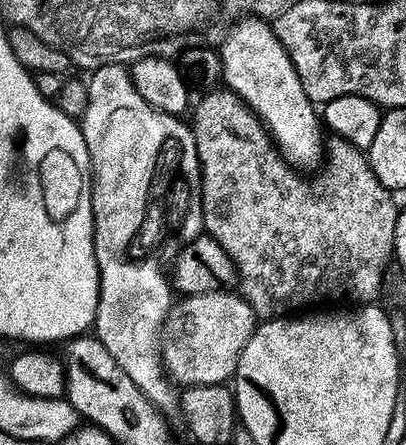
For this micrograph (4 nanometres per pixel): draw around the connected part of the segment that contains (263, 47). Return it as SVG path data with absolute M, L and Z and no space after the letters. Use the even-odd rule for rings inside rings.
M246 16L234 22L220 43L219 61L224 85L240 96L257 115L262 127L269 129L270 136L277 141L278 151L284 152L294 163L309 162L317 153L322 153L323 126L318 111L317 114L313 111L316 110L314 102L303 92L303 84L283 44L266 19Z

